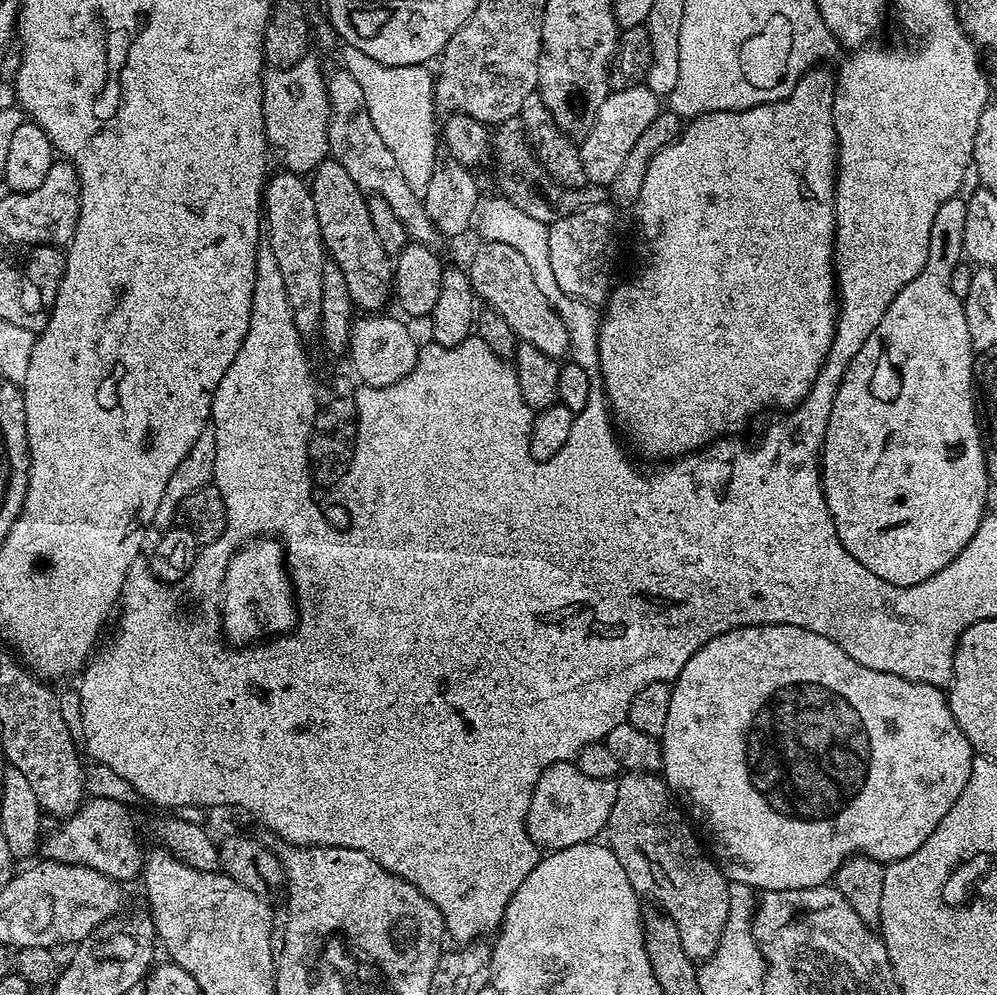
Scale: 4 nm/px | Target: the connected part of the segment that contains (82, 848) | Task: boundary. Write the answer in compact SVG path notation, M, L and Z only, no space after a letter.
M96 796L85 799L73 816L61 819L52 833L42 840L43 859L57 860L63 864L81 864L98 870L117 882L132 880L141 875L146 852L140 849L136 837L136 824L128 808L112 796Z

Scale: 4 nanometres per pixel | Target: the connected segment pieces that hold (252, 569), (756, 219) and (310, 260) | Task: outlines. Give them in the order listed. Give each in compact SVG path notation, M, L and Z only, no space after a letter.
M258 538L249 541L244 547L232 556L228 569L224 575L222 599L218 604L218 612L224 615L222 631L236 640L250 640L265 632L276 632L277 629L286 628L292 622L292 604L289 600L288 581L284 575L288 572L283 545L272 538Z
M824 66L809 69L801 78L798 86L784 100L773 104L759 104L746 110L737 112L710 112L702 113L695 119L689 119L683 125L678 139L670 146L672 160L664 160L660 156L650 158L650 166L646 166L646 178L642 178L642 194L638 194L634 205L636 220L640 223L640 232L644 235L644 244L648 247L648 257L644 260L644 269L633 278L629 284L617 283L613 287L602 312L600 321L600 338L598 342L598 356L600 358L599 379L604 382L604 394L608 398L608 407L614 417L615 423L622 429L623 435L633 440L648 456L664 456L660 458L679 458L688 455L689 452L698 452L714 440L731 437L740 434L744 427L751 422L752 416L764 412L767 408L780 408L779 410L791 410L801 404L806 394L814 386L818 378L824 359L828 357L828 351L832 345L832 339L836 333L836 318L838 315L838 285L834 275L834 249L836 246L836 210L834 197L836 195L836 123L834 122L834 106L832 95L836 92L833 73L828 73Z
M287 170L277 173L264 185L262 216L266 221L266 242L274 250L278 270L282 270L296 329L302 334L315 333L322 318L322 266L326 263L318 213L314 211L309 181L303 175Z

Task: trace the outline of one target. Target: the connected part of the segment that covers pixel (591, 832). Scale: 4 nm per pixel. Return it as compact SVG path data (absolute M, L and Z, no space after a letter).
M572 762L551 764L538 778L530 798L530 810L527 818L530 838L541 850L591 844L599 837L596 836L599 832L601 835L607 829L610 810L614 810L614 798L618 798L618 786L615 779L590 778L589 775L582 774L582 770Z

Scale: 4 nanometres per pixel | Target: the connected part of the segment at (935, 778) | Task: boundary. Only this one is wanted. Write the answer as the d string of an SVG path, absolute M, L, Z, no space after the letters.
M759 624L758 626L746 626L745 628L730 630L701 646L694 654L694 658L690 658L690 662L686 662L686 666L682 666L682 674L676 676L671 689L672 697L670 698L670 711L666 714L666 730L658 737L660 753L662 754L662 779L681 801L684 799L692 807L692 812L696 815L697 820L695 820L695 823L697 825L700 823L712 835L710 852L716 863L720 865L720 871L728 877L731 883L745 884L761 893L777 892L778 890L802 890L803 888L813 888L819 884L828 884L835 877L838 866L842 866L842 862L849 856L859 854L881 862L891 862L906 858L906 854L914 854L914 850L918 850L918 846L922 846L922 842L926 842L926 838L930 838L930 834L934 834L938 822L942 822L946 810L950 810L950 806L954 806L958 793L964 789L964 784L968 781L969 774L972 773L972 761L974 759L972 745L968 743L965 736L958 734L956 723L950 714L947 695L937 685L907 680L898 674L890 674L862 666L850 654L846 654L846 650L842 650L842 646L838 646L830 638L826 638L822 634L814 634L810 630L802 630L798 626Z

